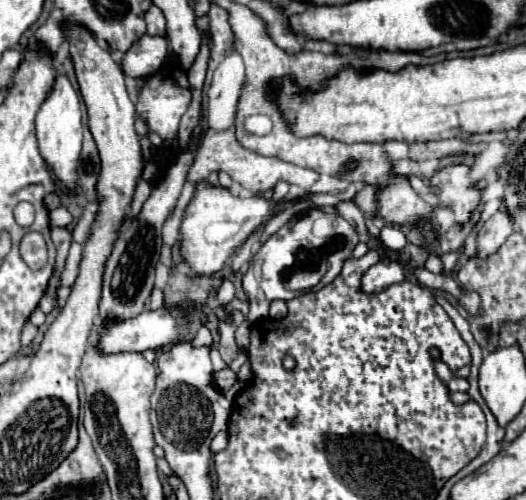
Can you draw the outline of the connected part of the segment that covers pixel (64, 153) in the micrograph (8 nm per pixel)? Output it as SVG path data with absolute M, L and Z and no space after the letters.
M59 75L53 91L49 93L49 97L45 99L45 103L41 105L35 125L37 125L37 141L39 141L39 151L41 157L47 161L47 165L51 167L51 171L55 173L55 177L61 181L61 185L73 193L75 185L77 185L77 161L79 161L79 153L81 153L81 141L83 141L83 131L81 131L81 103L79 97L75 93L75 89L71 87L69 79L65 75Z

